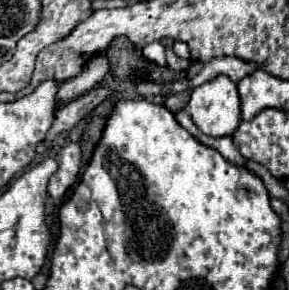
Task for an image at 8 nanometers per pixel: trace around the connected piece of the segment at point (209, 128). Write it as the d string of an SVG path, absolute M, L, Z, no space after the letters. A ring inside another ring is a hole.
M218 75L190 91L190 117L210 137L232 135L240 125L240 95L236 83Z

